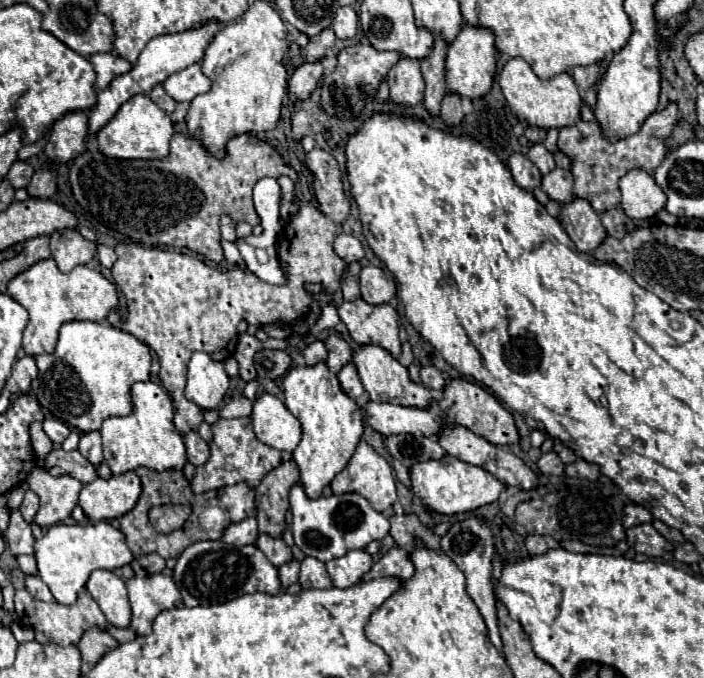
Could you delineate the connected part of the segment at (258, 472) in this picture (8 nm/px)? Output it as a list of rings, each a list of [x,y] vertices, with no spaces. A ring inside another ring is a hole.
[[[249,417],[219,419],[211,425],[211,431],[213,431],[211,455],[209,455],[207,463],[203,463],[195,469],[195,475],[191,481],[193,493],[205,493],[205,491],[219,489],[225,485],[235,485],[239,481],[245,481],[251,487],[257,487],[261,483],[261,479],[265,477],[265,473],[275,469],[281,461],[279,449],[273,449],[255,437]]]

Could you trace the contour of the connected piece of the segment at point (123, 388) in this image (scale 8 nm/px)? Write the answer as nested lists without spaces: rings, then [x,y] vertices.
[[[69,321],[61,325],[59,341],[53,353],[43,353],[33,357],[39,367],[39,403],[51,411],[53,417],[65,421],[69,427],[79,429],[81,433],[101,429],[101,423],[113,415],[131,413],[131,395],[129,389],[137,381],[149,379],[151,351],[137,337],[109,325],[109,321]]]

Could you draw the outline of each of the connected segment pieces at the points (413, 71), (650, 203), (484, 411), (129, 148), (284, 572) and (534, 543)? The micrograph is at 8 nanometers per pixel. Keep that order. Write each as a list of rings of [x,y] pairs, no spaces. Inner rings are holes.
[[[401,57],[399,63],[391,67],[387,81],[389,81],[391,99],[395,103],[417,105],[423,99],[425,81],[423,81],[423,75],[421,75],[419,59]]]
[[[641,169],[629,171],[621,181],[621,207],[631,219],[649,219],[665,207],[665,193],[653,177]]]
[[[453,379],[443,389],[443,399],[439,401],[439,407],[445,413],[445,417],[447,417],[449,423],[463,425],[469,431],[473,431],[475,435],[487,439],[489,443],[495,443],[495,445],[519,443],[519,433],[517,433],[513,415],[489,391],[485,391],[477,383],[469,383],[465,379]]]
[[[133,95],[125,101],[115,117],[97,131],[95,139],[99,151],[117,159],[163,159],[169,155],[169,141],[173,135],[173,123],[169,115],[157,107],[147,95]]]
[[[293,559],[293,561],[285,563],[285,565],[281,565],[279,567],[279,579],[281,579],[283,589],[287,589],[289,585],[297,583],[297,579],[299,579],[299,561]]]
[[[529,535],[525,539],[525,545],[527,545],[529,555],[533,555],[533,557],[535,555],[545,555],[547,551],[561,547],[553,537],[545,537],[545,535]]]

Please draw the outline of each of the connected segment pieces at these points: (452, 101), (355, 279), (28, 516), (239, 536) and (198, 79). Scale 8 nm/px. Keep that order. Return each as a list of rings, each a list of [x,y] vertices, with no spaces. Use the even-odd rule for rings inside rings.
[[[445,93],[443,103],[441,103],[441,117],[445,119],[447,125],[459,125],[459,121],[463,119],[463,111],[461,111],[461,99],[457,93]]]
[[[351,263],[345,277],[343,277],[341,289],[343,289],[345,301],[353,301],[359,297],[359,269],[361,269],[359,263]]]
[[[29,489],[29,491],[25,493],[25,499],[23,499],[23,503],[21,503],[19,511],[23,513],[25,521],[27,521],[27,523],[31,523],[31,521],[35,519],[35,513],[37,513],[37,509],[39,509],[39,499],[37,499],[37,493]]]
[[[249,517],[239,523],[229,523],[221,535],[221,539],[229,545],[251,545],[257,541],[259,535],[255,517]]]
[[[195,63],[191,67],[171,75],[163,83],[163,87],[175,101],[193,101],[197,95],[207,93],[211,89],[211,81],[207,75],[203,75],[201,65]]]

